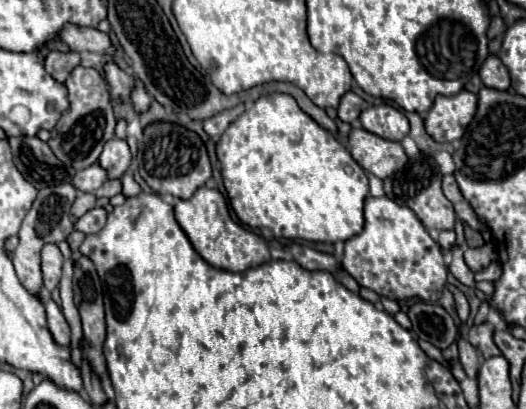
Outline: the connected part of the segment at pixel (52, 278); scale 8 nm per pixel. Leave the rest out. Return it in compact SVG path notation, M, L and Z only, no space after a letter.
M46 244L42 248L42 278L44 278L44 288L48 292L58 288L60 272L62 272L62 254L56 244Z

